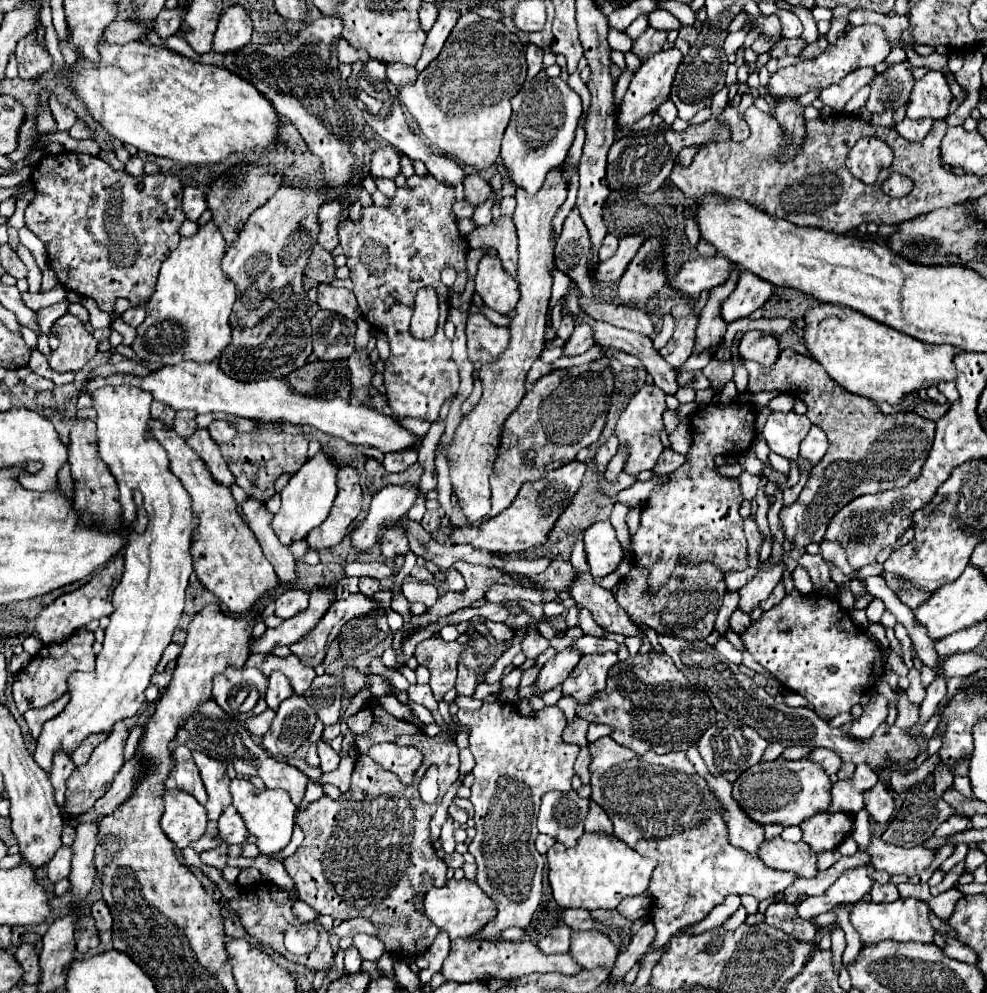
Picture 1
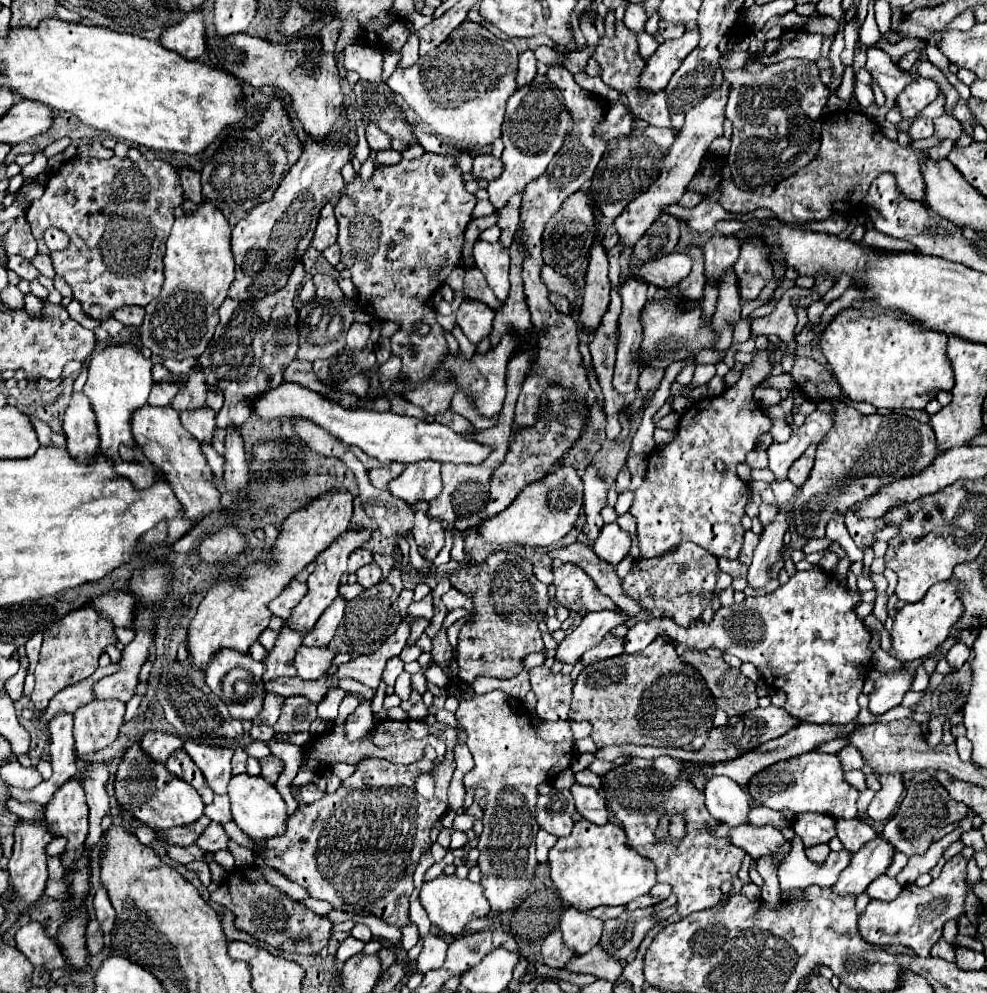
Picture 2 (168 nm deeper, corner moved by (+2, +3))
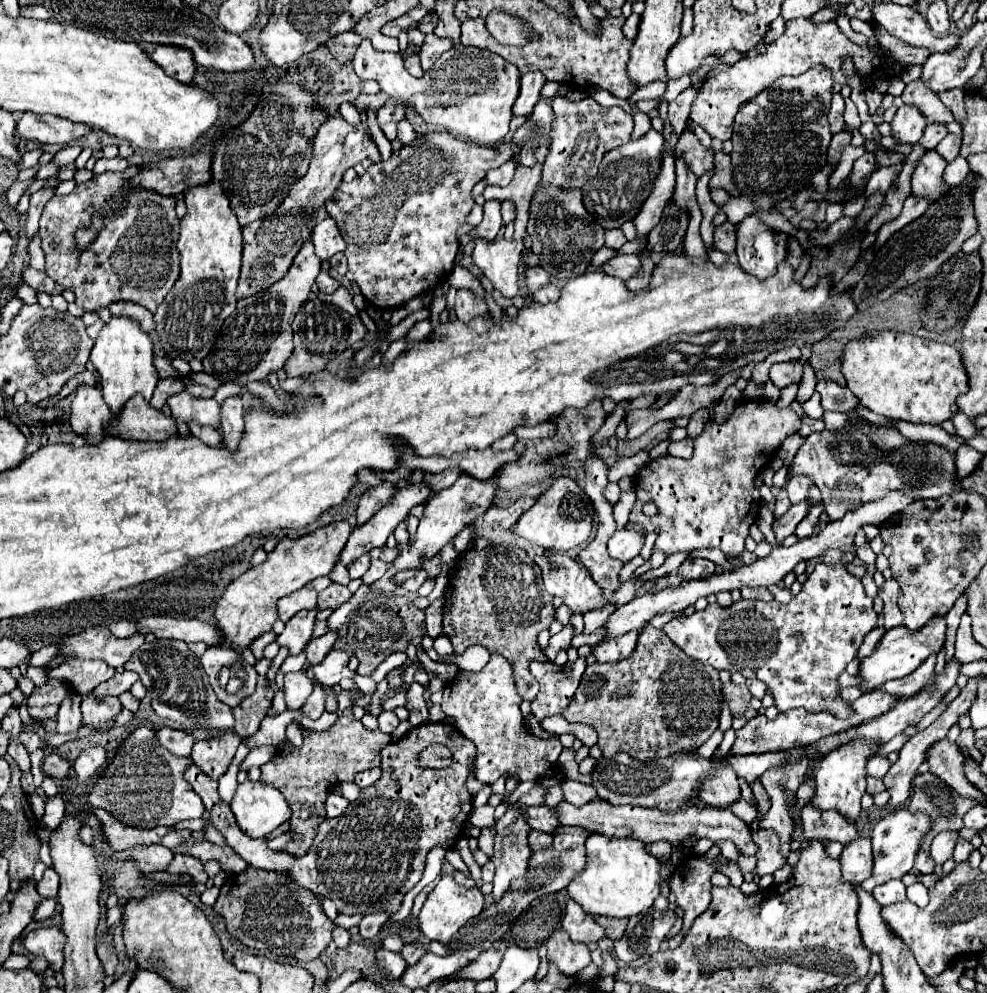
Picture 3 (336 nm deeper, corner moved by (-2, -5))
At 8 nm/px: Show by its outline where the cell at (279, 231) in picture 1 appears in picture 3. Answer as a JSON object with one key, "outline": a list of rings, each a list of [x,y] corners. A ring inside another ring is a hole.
{"outline":[[[333,117],[319,127],[313,139],[313,157],[307,173],[291,187],[289,195],[283,199],[283,203],[271,217],[263,217],[243,227],[243,267],[239,277],[237,299],[245,299],[259,291],[265,291],[287,275],[295,255],[299,253],[303,243],[311,237],[313,229],[309,227],[309,219],[313,217],[313,225],[317,225],[327,217],[325,201],[331,199],[335,189],[341,185],[343,173],[349,167],[355,167],[365,157],[373,161],[381,159],[377,145],[369,139],[363,125],[353,127],[347,125],[345,119]]]}

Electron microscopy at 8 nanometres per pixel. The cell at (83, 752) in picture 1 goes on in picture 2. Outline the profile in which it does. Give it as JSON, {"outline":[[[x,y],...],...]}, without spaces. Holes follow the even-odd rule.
{"outline":[[[91,701],[75,711],[75,749],[79,755],[99,751],[117,739],[123,723],[125,703]]]}

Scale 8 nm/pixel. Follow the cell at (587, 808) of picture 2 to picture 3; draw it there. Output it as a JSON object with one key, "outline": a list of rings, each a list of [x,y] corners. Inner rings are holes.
{"outline":[[[563,779],[563,793],[565,793],[565,801],[577,807],[597,799],[597,791],[591,789],[591,785],[583,785],[571,779]]]}

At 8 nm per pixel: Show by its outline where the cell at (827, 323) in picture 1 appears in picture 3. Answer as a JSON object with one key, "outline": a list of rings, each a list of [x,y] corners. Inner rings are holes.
{"outline":[[[881,331],[877,337],[849,341],[843,347],[841,373],[863,407],[911,423],[939,425],[951,419],[957,411],[957,395],[969,389],[961,353],[955,347],[899,331]]]}

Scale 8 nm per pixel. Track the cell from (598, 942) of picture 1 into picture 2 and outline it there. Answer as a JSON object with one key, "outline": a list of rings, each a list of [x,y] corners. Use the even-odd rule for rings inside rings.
{"outline":[[[569,907],[561,917],[561,933],[567,947],[573,947],[577,955],[587,953],[593,945],[599,943],[603,931],[603,921]]]}

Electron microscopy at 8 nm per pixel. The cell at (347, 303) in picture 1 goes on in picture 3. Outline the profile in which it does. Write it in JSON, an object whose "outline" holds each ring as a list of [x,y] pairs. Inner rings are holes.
{"outline":[[[325,271],[319,273],[319,277],[317,277],[317,285],[319,285],[321,293],[325,293],[325,295],[331,295],[331,293],[337,291],[337,281],[335,281],[333,277],[329,277],[329,273],[325,273]]]}

